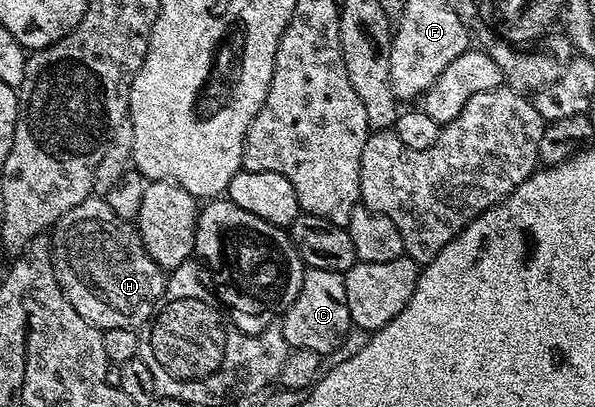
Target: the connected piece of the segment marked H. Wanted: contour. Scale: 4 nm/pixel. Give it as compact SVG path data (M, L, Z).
M90 196L83 200L83 204L75 204L71 212L67 212L51 227L51 245L55 280L59 280L59 288L63 288L71 308L75 308L83 320L100 331L111 328L132 330L144 327L154 317L155 307L165 292L166 271L151 260L141 237L137 235L136 225L115 216L104 197Z

